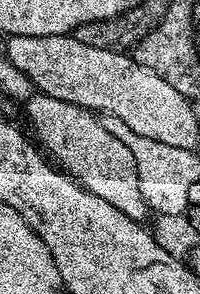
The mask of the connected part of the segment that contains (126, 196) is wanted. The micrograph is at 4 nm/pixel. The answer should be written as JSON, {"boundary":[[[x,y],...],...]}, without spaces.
{"boundary":[[[39,93],[27,99],[26,107],[35,142],[59,170],[94,193],[94,197],[102,197],[102,201],[114,205],[114,209],[126,217],[137,221],[147,220],[150,208],[142,197],[142,189],[138,189],[134,157],[130,149],[126,149],[126,145],[114,137],[114,133],[106,133],[106,125],[99,114],[88,111],[85,107],[70,105],[70,101],[58,101],[58,97]]]}

